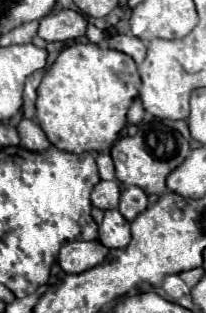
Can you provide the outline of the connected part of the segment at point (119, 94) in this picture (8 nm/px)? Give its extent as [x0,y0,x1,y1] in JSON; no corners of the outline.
[37,43,141,151]

